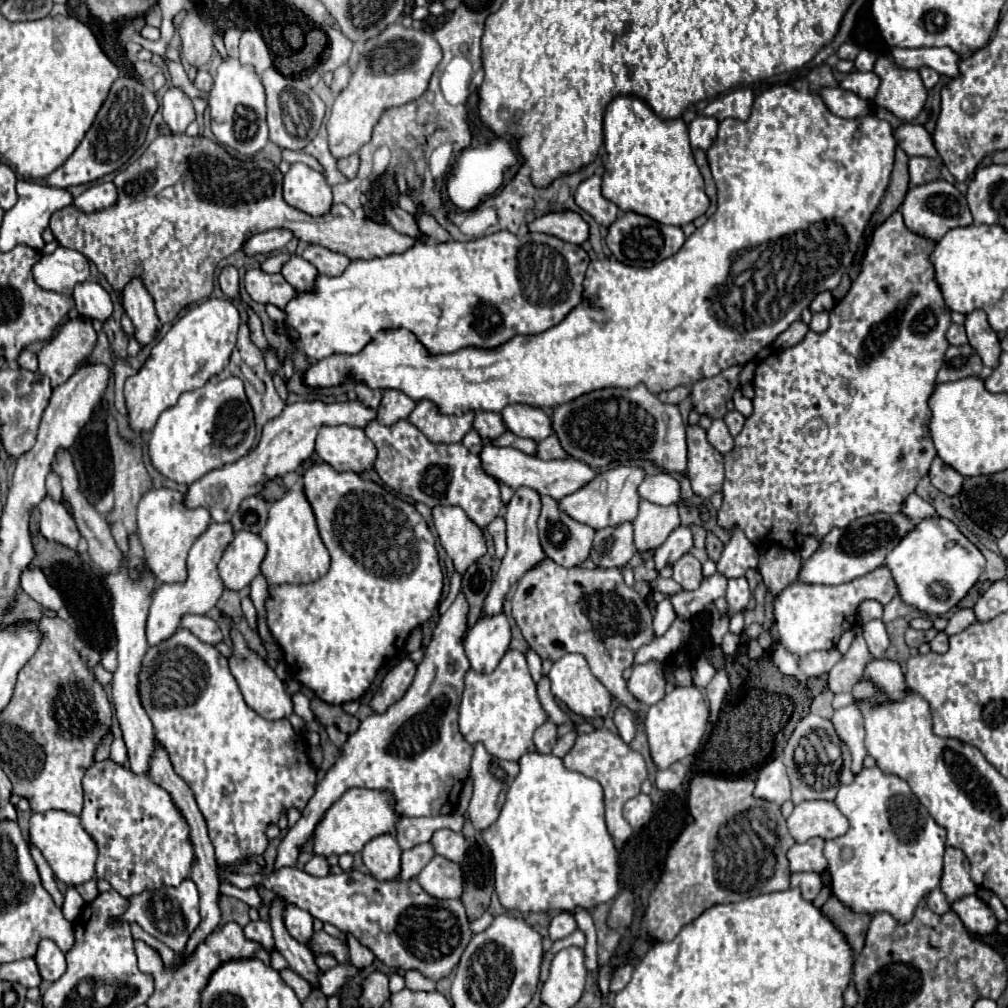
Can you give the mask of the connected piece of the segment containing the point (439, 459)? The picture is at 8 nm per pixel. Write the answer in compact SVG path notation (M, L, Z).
M370 421L364 427L364 433L378 449L374 461L376 473L398 495L406 495L414 501L426 503L428 507L462 507L478 527L486 527L494 517L498 517L502 507L500 487L496 479L482 469L480 457L472 455L462 443L430 443L410 421L398 421L390 427Z

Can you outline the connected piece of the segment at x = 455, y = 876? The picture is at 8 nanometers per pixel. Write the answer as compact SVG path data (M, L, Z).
M434 855L416 879L422 883L422 889L436 899L460 899L462 895L462 869L446 857Z

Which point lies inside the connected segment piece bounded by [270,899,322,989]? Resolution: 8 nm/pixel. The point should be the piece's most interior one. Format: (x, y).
(301, 961)

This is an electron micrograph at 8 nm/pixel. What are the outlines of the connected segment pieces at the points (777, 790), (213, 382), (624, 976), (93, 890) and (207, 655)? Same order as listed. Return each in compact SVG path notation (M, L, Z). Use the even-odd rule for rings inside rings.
M780 759L770 761L764 765L756 775L756 787L754 787L756 799L766 799L772 803L782 805L790 799L790 781L786 775L786 767Z
M210 379L204 387L182 393L178 403L160 415L150 433L148 453L152 465L162 475L176 483L190 485L206 473L244 457L252 449L254 439L254 415L242 379Z
M624 965L624 967L616 969L616 973L614 973L614 977L612 977L612 983L610 983L610 991L618 993L622 987L626 987L626 983L630 981L632 971L634 971L632 965Z
M90 879L90 881L82 883L82 885L78 885L76 889L78 889L78 893L82 895L82 899L84 899L86 903L94 901L94 899L96 899L96 895L98 895L98 887L96 887L96 879Z
M180 629L164 643L148 647L140 671L140 697L154 723L156 739L164 745L174 771L190 785L198 801L220 865L262 855L268 845L266 827L276 823L280 813L290 807L304 809L314 795L316 769L308 757L306 741L294 733L288 719L268 721L254 713L244 703L234 675L230 675L228 659L188 629Z

